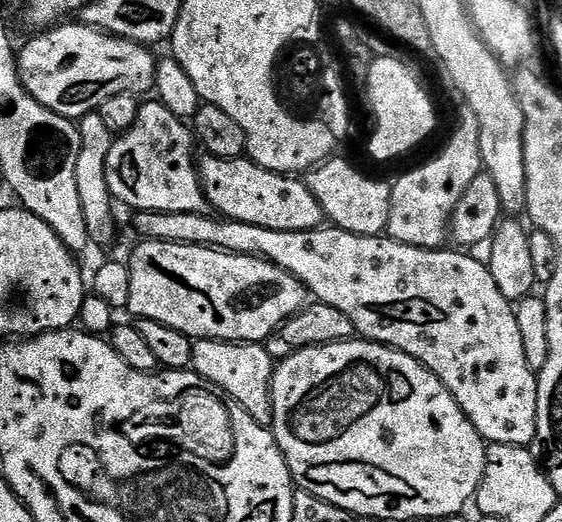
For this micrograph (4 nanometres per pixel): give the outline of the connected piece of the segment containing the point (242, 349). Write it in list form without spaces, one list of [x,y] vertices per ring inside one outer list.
[[[200,339],[194,343],[192,370],[201,378],[208,380],[219,392],[233,397],[261,427],[270,427],[274,422],[274,402],[270,396],[270,382],[274,376],[275,360],[261,343],[224,343],[220,339]]]

